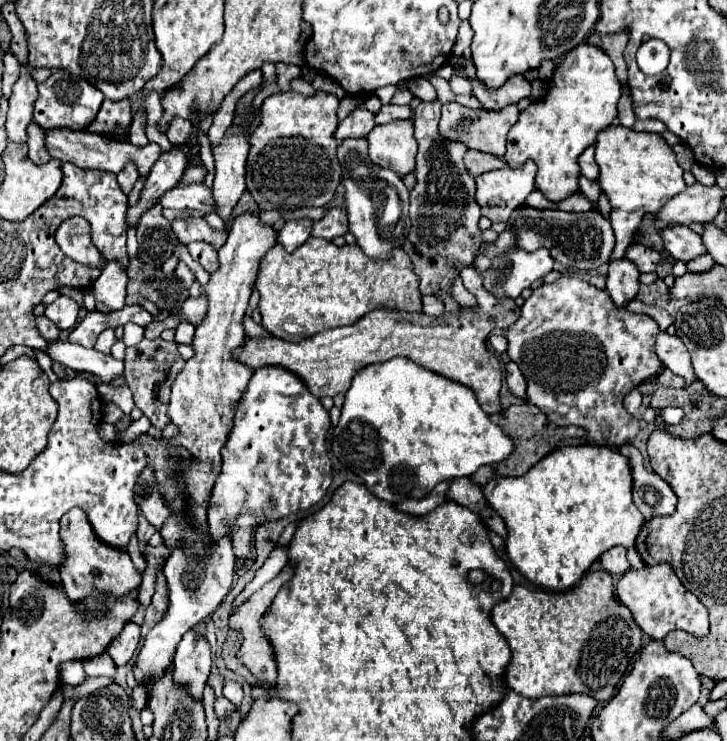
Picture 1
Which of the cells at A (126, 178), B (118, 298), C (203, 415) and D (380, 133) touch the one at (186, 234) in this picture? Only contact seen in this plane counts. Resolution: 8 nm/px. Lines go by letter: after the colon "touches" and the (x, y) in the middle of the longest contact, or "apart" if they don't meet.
A: apart
B: apart
C: touches (225, 240)
D: apart

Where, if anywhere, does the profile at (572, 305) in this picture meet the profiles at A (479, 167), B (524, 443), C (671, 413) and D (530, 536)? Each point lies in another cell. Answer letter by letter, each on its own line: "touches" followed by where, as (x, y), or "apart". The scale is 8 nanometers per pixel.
A: apart
B: touches (553, 421)
C: apart
D: touches (603, 445)

